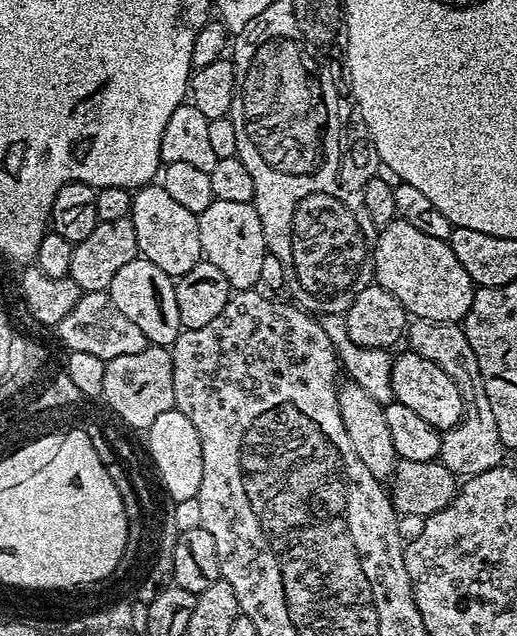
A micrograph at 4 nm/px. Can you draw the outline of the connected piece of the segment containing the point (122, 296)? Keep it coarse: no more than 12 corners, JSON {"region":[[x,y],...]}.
{"region":[[140,256],[117,268],[117,312],[170,348],[181,329],[175,282]]}

